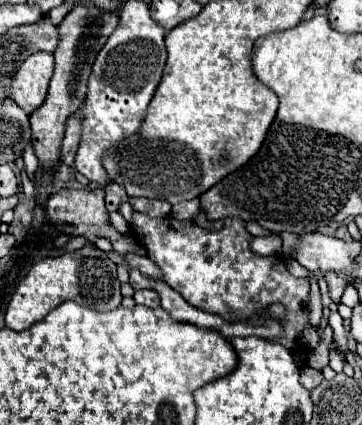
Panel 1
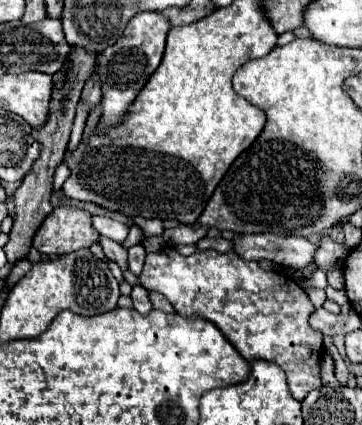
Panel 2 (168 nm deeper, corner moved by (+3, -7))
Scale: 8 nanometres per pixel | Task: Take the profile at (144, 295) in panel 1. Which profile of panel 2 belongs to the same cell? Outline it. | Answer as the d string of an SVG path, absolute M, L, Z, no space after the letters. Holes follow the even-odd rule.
M135 286L133 292L131 292L131 300L133 300L133 308L139 312L139 314L149 314L153 310L151 302L149 302L149 296L147 296L147 290L143 286Z

